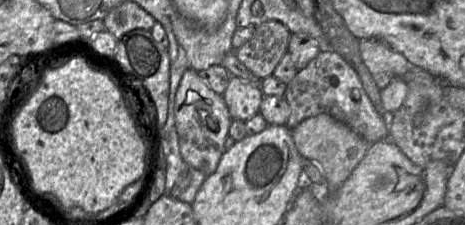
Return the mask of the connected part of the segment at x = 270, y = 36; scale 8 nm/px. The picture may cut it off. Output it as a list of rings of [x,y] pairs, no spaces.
[[[266,21],[255,27],[254,36],[237,49],[238,60],[259,80],[271,76],[288,50],[291,33],[280,21]]]

